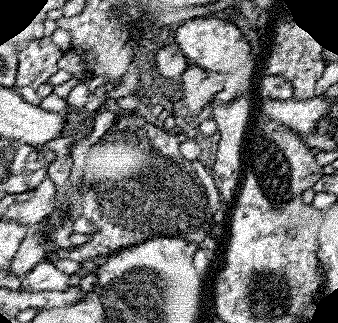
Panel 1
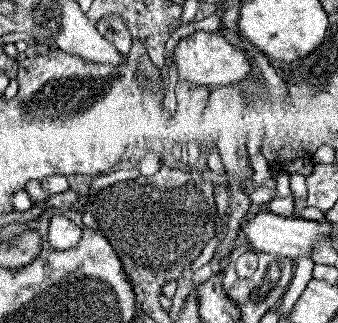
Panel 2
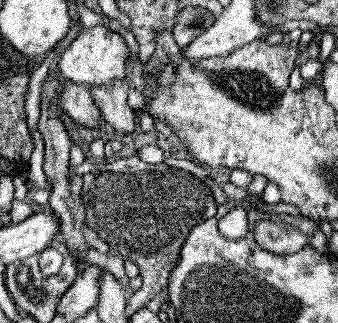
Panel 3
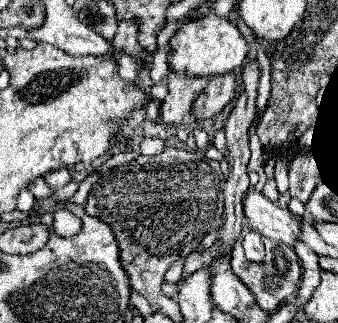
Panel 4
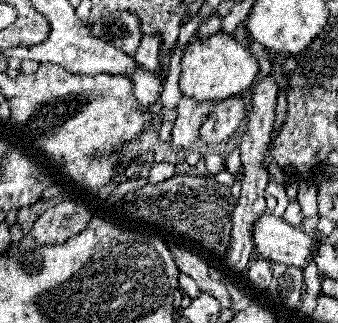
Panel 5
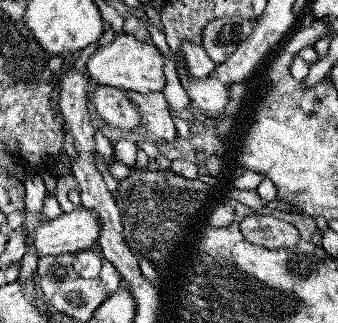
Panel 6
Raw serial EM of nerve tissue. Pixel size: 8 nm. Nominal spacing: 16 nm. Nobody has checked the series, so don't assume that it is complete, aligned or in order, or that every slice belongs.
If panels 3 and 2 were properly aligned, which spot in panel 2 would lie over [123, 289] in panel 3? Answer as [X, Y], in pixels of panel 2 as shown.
[178, 311]

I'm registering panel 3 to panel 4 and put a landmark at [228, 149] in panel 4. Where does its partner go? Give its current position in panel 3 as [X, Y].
[68, 164]

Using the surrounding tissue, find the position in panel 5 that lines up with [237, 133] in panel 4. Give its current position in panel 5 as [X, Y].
[253, 156]

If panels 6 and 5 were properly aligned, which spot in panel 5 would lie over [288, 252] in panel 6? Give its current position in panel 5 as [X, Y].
[43, 247]

